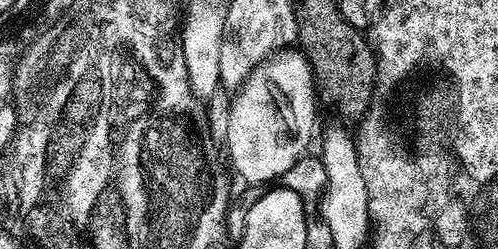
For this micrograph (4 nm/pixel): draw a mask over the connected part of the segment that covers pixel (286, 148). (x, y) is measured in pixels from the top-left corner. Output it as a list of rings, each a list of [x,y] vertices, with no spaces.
[[[299,51],[274,52],[253,70],[244,85],[239,88],[233,97],[236,98],[233,99],[232,110],[228,113],[228,157],[232,160],[232,169],[248,185],[267,186],[269,183],[272,183],[267,183],[267,181],[272,181],[275,177],[276,180],[283,178],[284,173],[290,171],[290,167],[294,167],[294,163],[309,152],[308,144],[312,141],[312,128],[316,125],[316,109],[318,110],[318,98],[316,95],[316,86],[312,79],[312,69],[308,65],[308,61],[305,60],[303,53]]]

